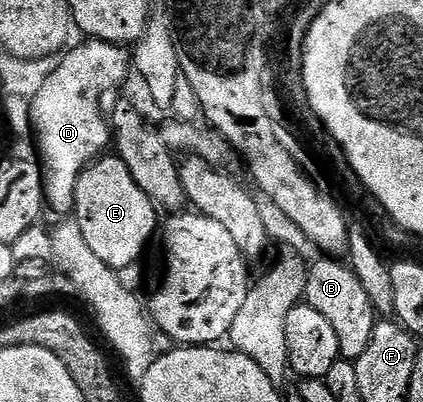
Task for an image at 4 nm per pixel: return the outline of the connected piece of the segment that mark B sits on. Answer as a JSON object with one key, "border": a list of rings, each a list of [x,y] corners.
{"border":[[[337,258],[317,259],[321,260],[310,263],[305,274],[304,303],[319,310],[319,314],[323,314],[323,318],[327,318],[327,323],[335,329],[335,338],[339,338],[340,359],[355,362],[359,354],[367,350],[367,342],[371,340],[379,317],[359,278],[355,278],[355,270],[348,263]]]}

